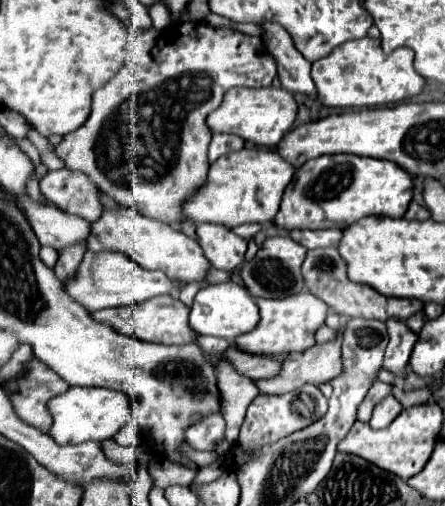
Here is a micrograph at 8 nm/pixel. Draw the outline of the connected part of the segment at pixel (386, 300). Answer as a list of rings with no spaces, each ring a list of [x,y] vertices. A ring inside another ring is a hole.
[[[337,248],[309,250],[301,272],[303,272],[305,288],[311,294],[315,294],[317,298],[321,298],[333,312],[337,312],[341,316],[347,316],[347,318],[375,318],[375,320],[385,322],[387,318],[395,316],[399,320],[407,320],[411,314],[415,314],[417,310],[423,308],[423,304],[419,304],[419,300],[389,298],[389,296],[383,296],[383,294],[375,292],[373,288],[367,288],[367,284],[351,282],[347,278],[347,274],[343,272],[343,258],[341,258]]]

